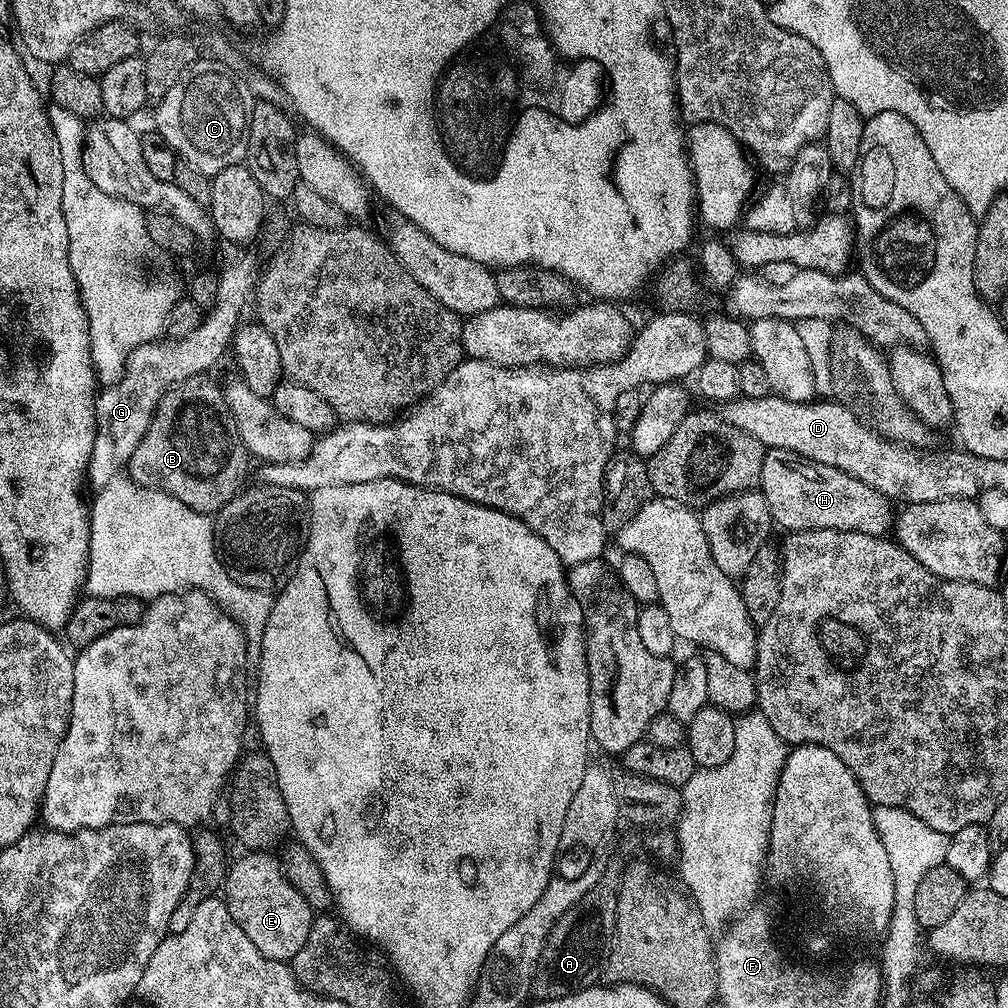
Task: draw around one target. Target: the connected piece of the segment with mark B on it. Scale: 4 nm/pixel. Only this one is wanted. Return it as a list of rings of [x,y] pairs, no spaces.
[[[203,374],[186,378],[160,399],[150,426],[146,434],[142,434],[142,442],[138,442],[138,450],[134,450],[126,469],[127,475],[131,476],[135,484],[166,491],[190,510],[205,514],[219,512],[225,502],[241,491],[250,463],[248,451],[236,428],[235,418],[228,408],[225,389],[221,386],[219,388],[210,377],[212,376]]]

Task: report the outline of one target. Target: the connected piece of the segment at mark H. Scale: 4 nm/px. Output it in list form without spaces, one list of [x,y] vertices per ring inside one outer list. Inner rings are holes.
[[[770,448],[765,451],[759,491],[764,493],[766,506],[773,521],[784,530],[801,532],[811,528],[833,528],[884,536],[893,527],[893,501],[874,486],[860,482],[834,466],[822,466],[813,460],[802,460],[790,450]]]

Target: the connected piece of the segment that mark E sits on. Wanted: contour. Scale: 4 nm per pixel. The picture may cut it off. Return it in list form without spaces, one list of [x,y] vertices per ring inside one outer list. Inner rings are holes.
[[[248,850],[231,861],[228,877],[224,880],[222,899],[227,904],[234,922],[246,930],[246,938],[258,946],[266,958],[291,962],[294,954],[302,950],[306,934],[314,919],[311,906],[290,886],[280,868],[279,859],[268,850]]]

